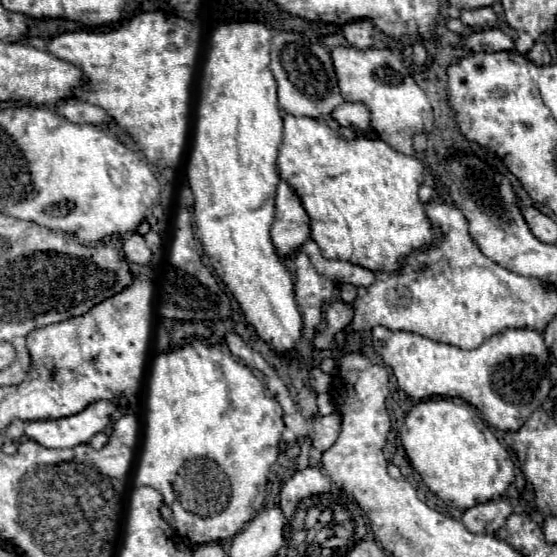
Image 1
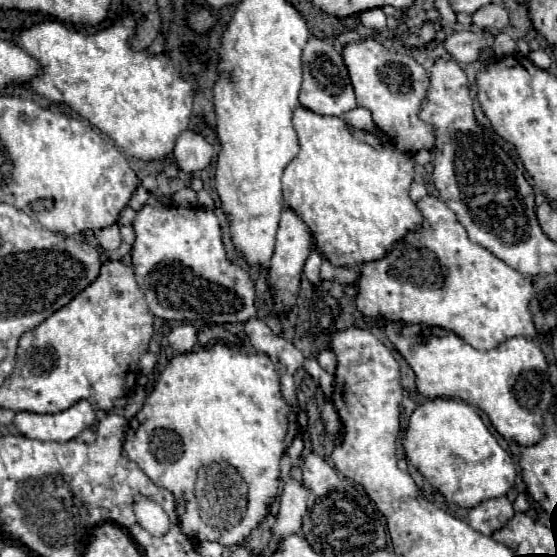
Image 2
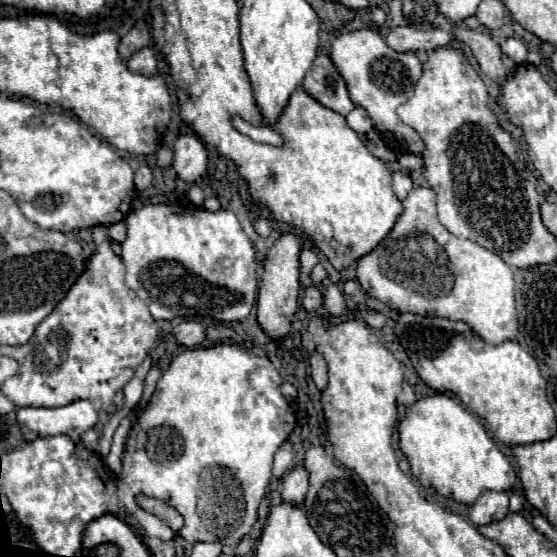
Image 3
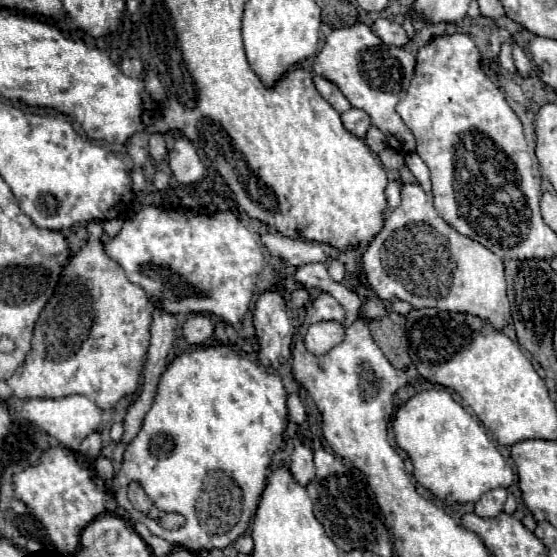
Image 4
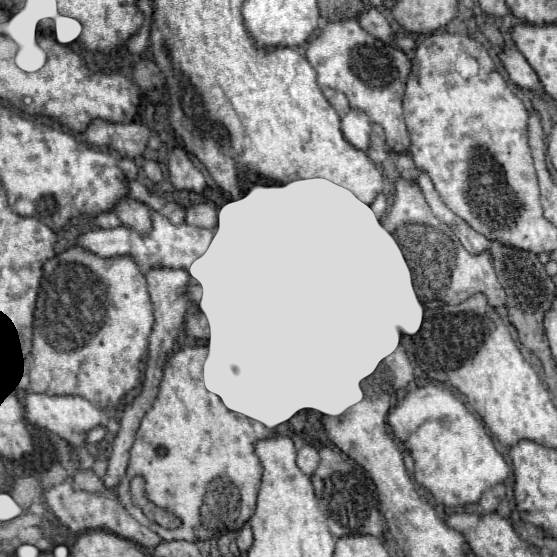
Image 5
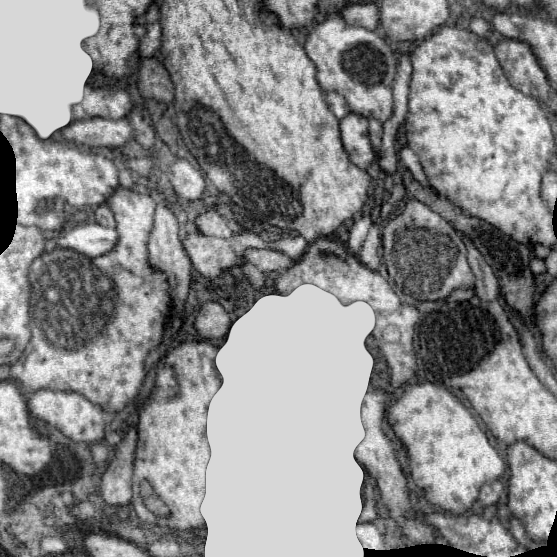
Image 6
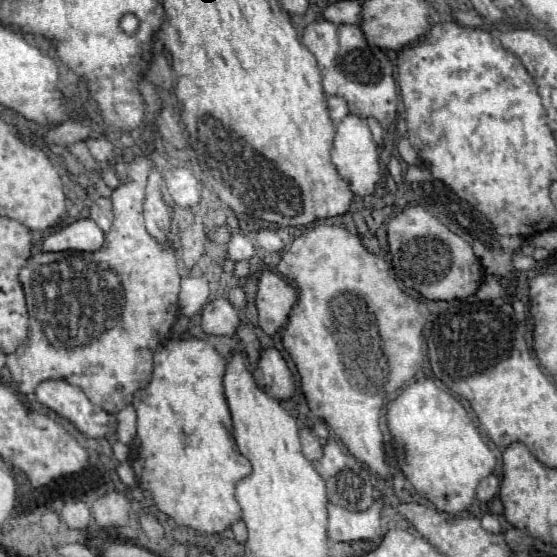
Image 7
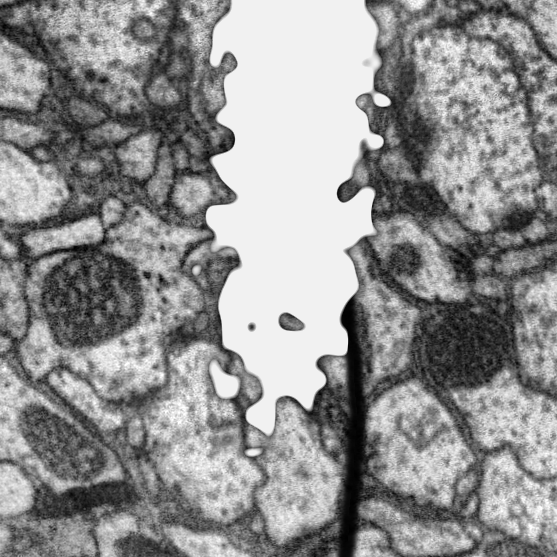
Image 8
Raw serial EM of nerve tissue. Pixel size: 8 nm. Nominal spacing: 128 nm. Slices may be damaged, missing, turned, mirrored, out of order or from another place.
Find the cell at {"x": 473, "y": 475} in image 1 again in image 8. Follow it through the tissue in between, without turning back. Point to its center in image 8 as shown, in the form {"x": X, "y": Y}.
{"x": 413, "y": 447}

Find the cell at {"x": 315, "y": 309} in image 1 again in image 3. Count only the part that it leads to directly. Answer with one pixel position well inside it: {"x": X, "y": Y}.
{"x": 308, "y": 259}

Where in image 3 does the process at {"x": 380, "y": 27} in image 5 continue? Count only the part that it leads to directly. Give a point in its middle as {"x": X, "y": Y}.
{"x": 401, "y": 39}

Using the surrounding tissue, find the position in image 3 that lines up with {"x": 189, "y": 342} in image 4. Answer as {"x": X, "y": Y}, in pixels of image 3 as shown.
{"x": 189, "y": 342}

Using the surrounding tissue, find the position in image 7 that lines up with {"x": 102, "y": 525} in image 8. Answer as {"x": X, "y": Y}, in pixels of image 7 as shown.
{"x": 90, "y": 526}

